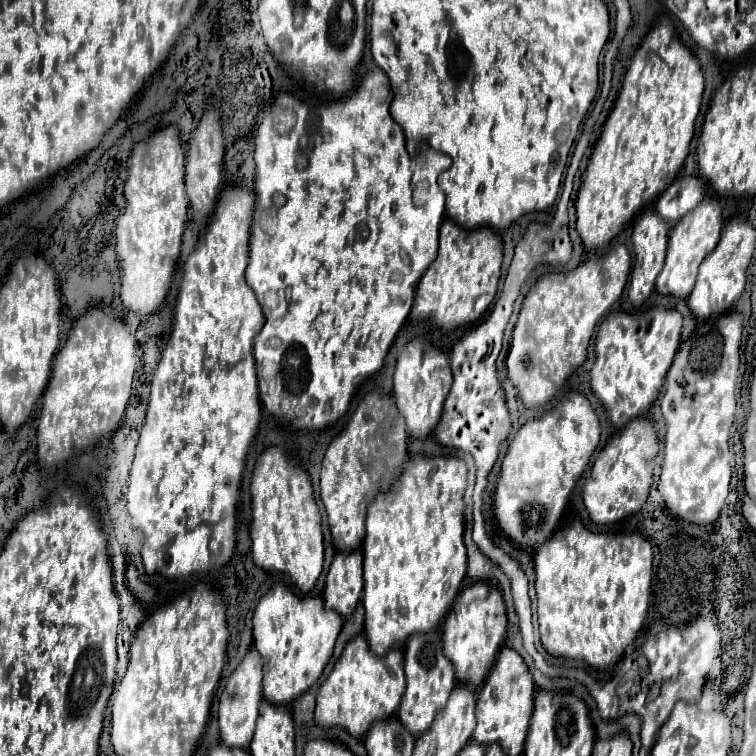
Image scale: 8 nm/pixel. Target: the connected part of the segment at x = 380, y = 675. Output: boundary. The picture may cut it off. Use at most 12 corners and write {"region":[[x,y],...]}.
{"region":[[346,643],[316,697],[314,721],[362,739],[396,713],[402,649]]}

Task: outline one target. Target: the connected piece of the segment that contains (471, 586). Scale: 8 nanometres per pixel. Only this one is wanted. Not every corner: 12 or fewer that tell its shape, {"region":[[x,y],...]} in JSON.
{"region":[[468,583],[448,611],[444,655],[458,681],[484,683],[506,637],[506,605]]}

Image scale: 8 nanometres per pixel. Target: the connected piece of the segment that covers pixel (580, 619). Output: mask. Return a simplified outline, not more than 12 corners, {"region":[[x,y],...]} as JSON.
{"region":[[576,517],[536,549],[544,649],[616,665],[652,545]]}

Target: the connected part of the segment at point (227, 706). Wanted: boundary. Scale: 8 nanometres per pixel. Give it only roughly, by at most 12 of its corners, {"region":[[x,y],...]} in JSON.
{"region":[[254,647],[220,695],[220,737],[250,745],[262,701],[262,657]]}

